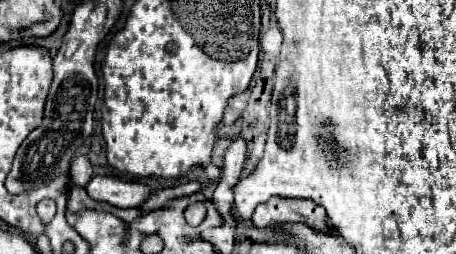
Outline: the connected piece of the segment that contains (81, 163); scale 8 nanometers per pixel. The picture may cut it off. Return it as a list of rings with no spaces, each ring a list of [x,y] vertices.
[[[78,156],[72,160],[72,168],[70,168],[70,176],[74,180],[76,186],[86,186],[92,178],[92,164],[86,156]]]

